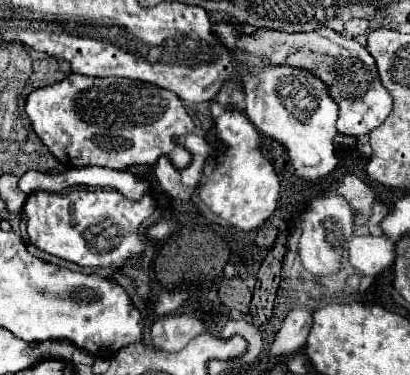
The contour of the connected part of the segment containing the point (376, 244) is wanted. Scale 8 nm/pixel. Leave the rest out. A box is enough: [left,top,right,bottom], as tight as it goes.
[348,236,394,276]

